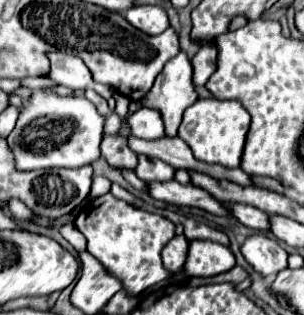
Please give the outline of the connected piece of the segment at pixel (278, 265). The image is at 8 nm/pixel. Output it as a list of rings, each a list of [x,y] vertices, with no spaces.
[[[251,235],[241,245],[241,253],[249,265],[263,277],[277,275],[279,271],[287,269],[287,251],[275,241],[265,235]]]

